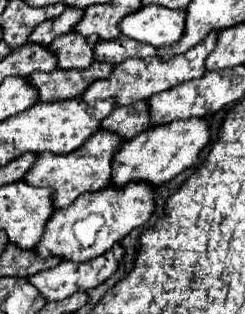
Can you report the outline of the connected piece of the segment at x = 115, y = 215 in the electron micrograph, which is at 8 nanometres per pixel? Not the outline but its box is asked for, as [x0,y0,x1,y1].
[33,184,155,262]

